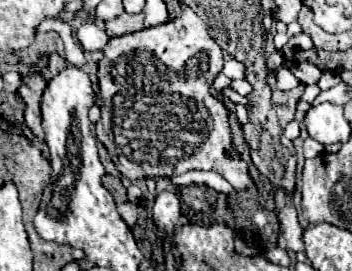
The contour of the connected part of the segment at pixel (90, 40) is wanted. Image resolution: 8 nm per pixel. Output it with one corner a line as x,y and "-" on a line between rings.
83,22
79,26
79,42
83,48
89,48
89,52
103,48
109,38
111,36
103,28
97,28
93,22

